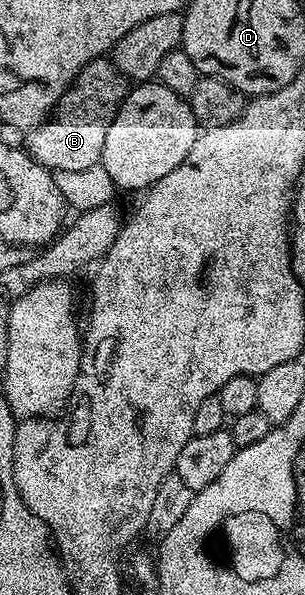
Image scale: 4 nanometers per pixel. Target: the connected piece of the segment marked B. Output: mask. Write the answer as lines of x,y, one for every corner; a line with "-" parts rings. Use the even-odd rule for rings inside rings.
106,56
95,58
79,70
74,82
63,92
53,116
36,129
26,130
25,151
38,165
52,171
81,171
100,164
105,135
109,135
119,104
127,98
128,92
128,78
116,69
114,63

